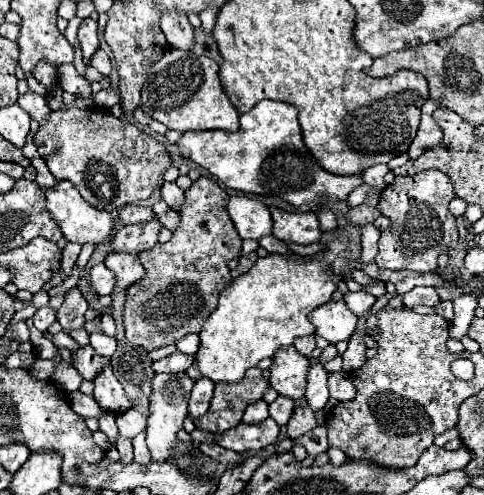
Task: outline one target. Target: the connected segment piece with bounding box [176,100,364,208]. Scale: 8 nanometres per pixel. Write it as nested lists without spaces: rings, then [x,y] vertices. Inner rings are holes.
[[[262,100],[250,112],[240,116],[240,128],[236,132],[186,132],[176,142],[176,146],[186,160],[210,172],[226,188],[244,194],[284,198],[294,208],[310,202],[316,202],[316,206],[324,206],[328,200],[346,200],[352,190],[364,184],[362,174],[338,176],[324,170],[316,162],[302,140],[298,110],[286,102]]]

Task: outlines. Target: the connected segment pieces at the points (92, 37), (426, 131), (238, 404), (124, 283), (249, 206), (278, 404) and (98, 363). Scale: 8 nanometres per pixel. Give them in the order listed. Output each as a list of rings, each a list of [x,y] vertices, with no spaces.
[[[86,18],[78,30],[78,42],[80,42],[80,50],[84,54],[84,62],[90,64],[92,60],[92,54],[100,48],[100,42],[98,42],[98,34],[96,34],[96,28],[98,24],[92,20],[92,18]]]
[[[428,100],[424,106],[422,106],[422,122],[420,122],[420,128],[418,128],[418,134],[416,138],[412,140],[410,144],[410,150],[408,150],[408,156],[410,158],[418,158],[422,152],[426,152],[428,148],[440,144],[442,140],[442,130],[440,126],[434,122],[432,118],[432,112],[436,110],[436,102],[434,100]]]
[[[250,368],[242,382],[236,384],[216,384],[210,410],[204,418],[196,420],[196,426],[210,432],[224,432],[242,422],[244,408],[264,396],[268,390],[268,380],[262,376],[260,368]]]
[[[116,252],[116,254],[108,254],[106,260],[104,260],[106,268],[110,268],[116,276],[116,292],[120,290],[126,290],[128,286],[132,286],[136,280],[142,280],[146,270],[144,266],[140,264],[138,256],[134,254],[122,254],[122,252]]]
[[[232,196],[228,200],[228,212],[240,238],[260,240],[272,234],[272,216],[262,202],[246,196]]]
[[[278,396],[278,398],[270,404],[270,418],[276,420],[276,424],[280,424],[280,426],[286,426],[286,424],[288,424],[292,412],[294,412],[294,400],[290,400],[290,398]]]
[[[84,346],[74,354],[74,368],[84,376],[84,380],[94,380],[94,376],[98,376],[98,372],[108,364],[110,360],[98,356],[92,346]]]

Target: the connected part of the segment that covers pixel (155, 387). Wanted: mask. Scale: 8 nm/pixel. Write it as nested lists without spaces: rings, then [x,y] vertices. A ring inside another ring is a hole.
[[[156,374],[152,380],[152,396],[150,396],[150,416],[148,416],[148,434],[146,444],[156,462],[166,462],[172,456],[172,450],[178,442],[178,430],[186,418],[186,406],[190,398],[190,390],[194,380],[178,374]]]

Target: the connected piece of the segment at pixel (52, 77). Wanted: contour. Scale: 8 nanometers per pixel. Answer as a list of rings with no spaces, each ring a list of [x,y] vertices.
[[[40,62],[40,64],[34,68],[34,78],[36,78],[40,84],[44,84],[46,90],[50,90],[50,86],[54,86],[54,84],[58,82],[56,76],[58,76],[56,68],[50,66],[50,64],[46,64],[46,62]]]

